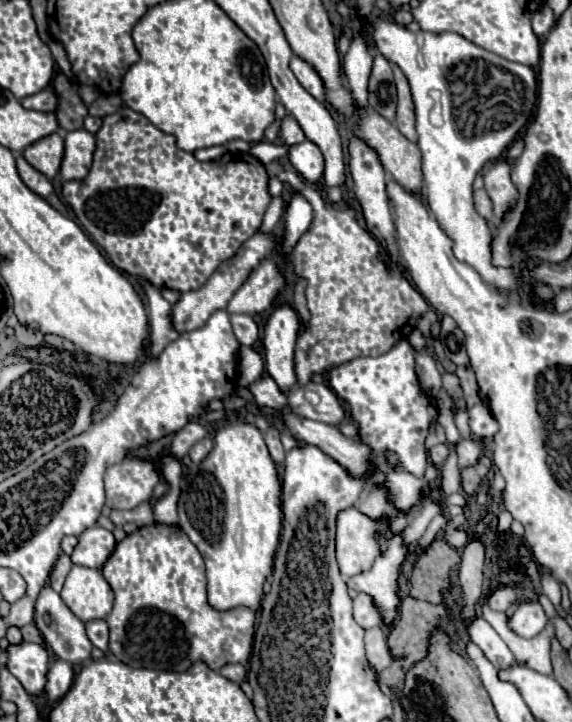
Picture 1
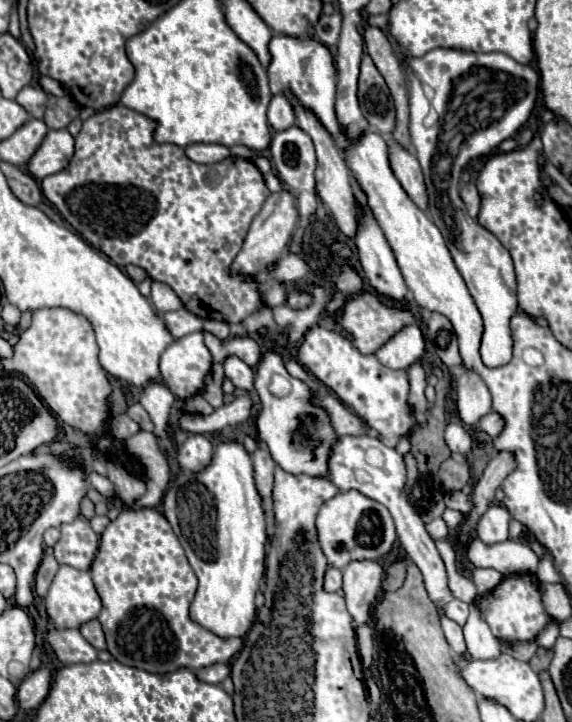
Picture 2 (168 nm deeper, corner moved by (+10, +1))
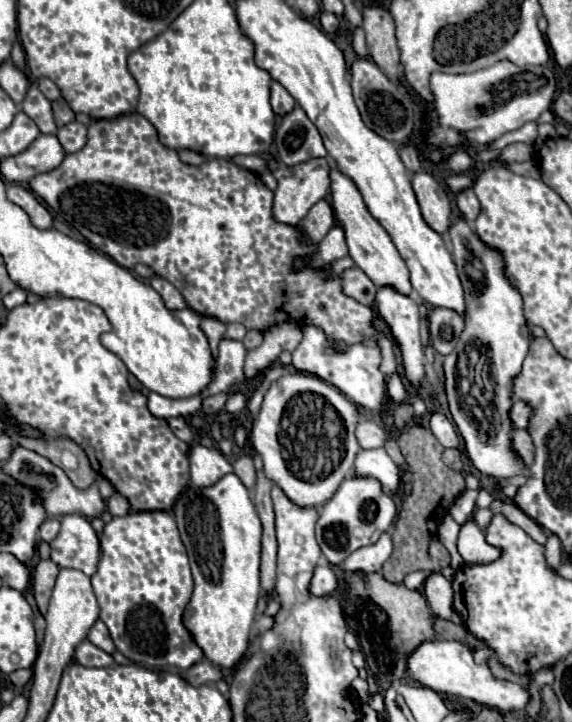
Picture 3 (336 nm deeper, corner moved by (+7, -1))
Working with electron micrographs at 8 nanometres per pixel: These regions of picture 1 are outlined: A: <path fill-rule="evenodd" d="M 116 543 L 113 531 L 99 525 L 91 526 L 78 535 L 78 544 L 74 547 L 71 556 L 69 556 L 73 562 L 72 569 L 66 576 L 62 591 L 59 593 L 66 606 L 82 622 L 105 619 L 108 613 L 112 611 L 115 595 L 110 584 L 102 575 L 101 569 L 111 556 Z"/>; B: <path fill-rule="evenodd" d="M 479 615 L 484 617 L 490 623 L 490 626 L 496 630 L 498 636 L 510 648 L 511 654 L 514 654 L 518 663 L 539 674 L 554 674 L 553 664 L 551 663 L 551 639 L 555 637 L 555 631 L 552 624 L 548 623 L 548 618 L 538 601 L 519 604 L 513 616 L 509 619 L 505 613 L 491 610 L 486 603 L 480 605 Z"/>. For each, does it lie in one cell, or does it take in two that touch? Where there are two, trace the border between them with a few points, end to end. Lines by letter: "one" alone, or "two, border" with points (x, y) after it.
A: two, border (73, 565), (78, 563), (100, 569)
B: two, border (507, 618), (509, 627), (515, 633), (527, 638), (536, 635), (547, 622)

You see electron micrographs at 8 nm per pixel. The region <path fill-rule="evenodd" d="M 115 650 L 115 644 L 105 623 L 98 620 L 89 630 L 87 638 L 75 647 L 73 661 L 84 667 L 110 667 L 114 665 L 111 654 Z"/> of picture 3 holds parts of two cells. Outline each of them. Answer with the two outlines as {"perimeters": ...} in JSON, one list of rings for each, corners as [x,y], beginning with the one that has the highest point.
{"perimeters":[[[[98,620],[94,623],[93,627],[91,627],[87,634],[87,639],[88,641],[91,641],[93,645],[99,647],[99,649],[105,651],[105,653],[112,654],[116,650],[109,631],[105,623],[101,620]]],[[[86,638],[75,647],[74,662],[84,667],[103,668],[114,665],[110,653],[105,653]]]]}

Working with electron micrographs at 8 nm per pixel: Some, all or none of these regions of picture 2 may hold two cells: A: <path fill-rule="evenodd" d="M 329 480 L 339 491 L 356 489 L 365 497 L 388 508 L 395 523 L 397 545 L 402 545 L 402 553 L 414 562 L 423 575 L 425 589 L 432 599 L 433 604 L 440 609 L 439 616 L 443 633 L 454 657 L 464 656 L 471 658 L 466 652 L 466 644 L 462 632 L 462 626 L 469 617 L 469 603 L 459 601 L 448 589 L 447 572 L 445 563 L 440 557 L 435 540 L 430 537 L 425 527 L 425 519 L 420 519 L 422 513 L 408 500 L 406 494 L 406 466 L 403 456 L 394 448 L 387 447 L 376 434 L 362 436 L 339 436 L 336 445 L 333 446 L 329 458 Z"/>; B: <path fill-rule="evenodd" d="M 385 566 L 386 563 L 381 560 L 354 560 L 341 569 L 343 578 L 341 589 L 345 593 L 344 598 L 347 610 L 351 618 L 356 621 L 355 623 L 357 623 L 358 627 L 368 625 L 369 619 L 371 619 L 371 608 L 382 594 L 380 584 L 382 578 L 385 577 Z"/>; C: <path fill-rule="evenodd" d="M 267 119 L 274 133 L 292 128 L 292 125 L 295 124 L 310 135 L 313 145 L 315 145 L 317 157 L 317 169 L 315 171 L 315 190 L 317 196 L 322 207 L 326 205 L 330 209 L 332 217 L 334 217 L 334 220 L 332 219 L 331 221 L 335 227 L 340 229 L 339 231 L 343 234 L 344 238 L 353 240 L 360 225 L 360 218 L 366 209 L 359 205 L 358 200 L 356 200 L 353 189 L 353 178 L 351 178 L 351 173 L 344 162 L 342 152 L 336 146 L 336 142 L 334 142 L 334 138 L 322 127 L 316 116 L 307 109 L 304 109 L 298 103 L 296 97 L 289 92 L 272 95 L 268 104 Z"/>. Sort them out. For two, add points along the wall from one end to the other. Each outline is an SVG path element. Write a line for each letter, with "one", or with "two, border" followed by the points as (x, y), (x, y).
A: two, border (440, 611), (451, 618), (461, 626)
B: one
C: two, border (283, 93), (295, 110), (295, 124)

